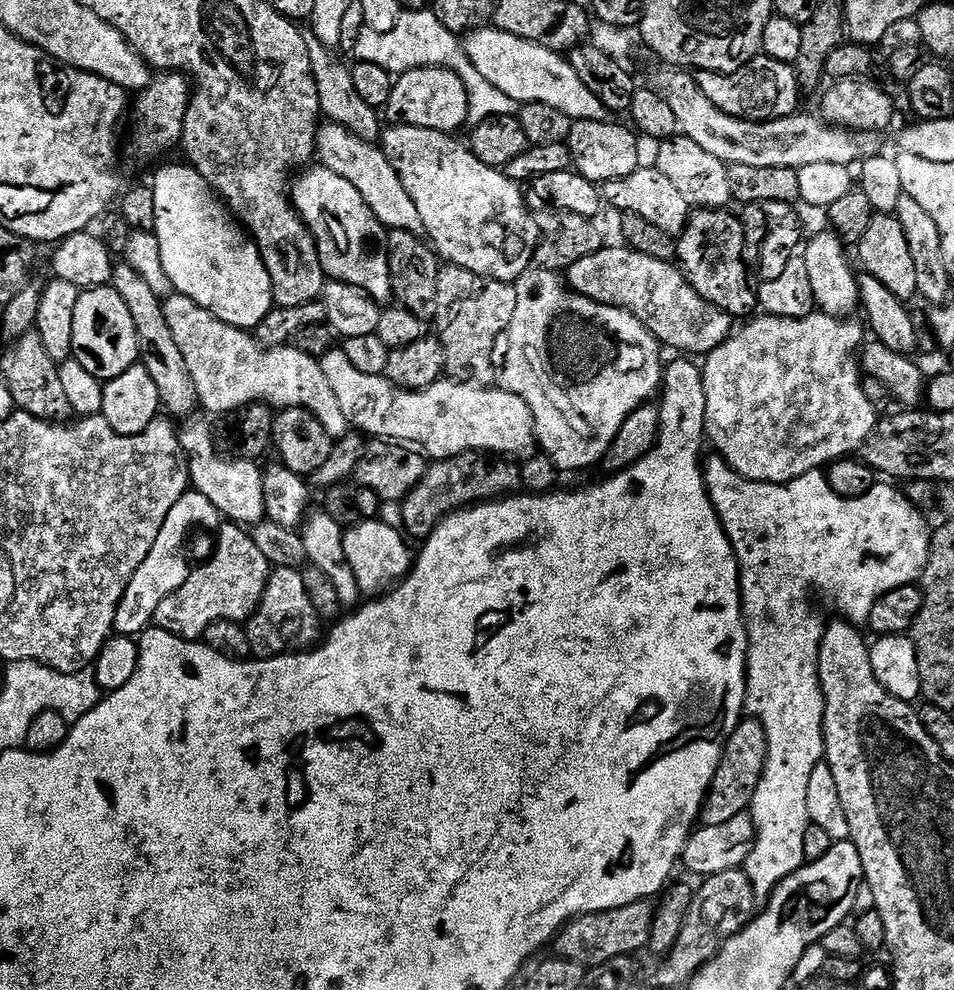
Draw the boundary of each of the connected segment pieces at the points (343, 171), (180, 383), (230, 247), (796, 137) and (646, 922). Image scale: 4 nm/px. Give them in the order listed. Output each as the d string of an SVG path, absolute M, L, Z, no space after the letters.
M324 122L316 133L316 156L323 167L346 178L346 182L350 182L350 186L354 186L354 190L362 194L366 206L374 210L385 229L404 228L407 232L423 233L424 227L422 217L418 214L418 206L410 202L410 194L406 194L406 186L402 186L383 148L369 140L358 138L340 124Z
M123 262L113 267L110 287L116 291L118 298L122 298L122 302L126 302L126 310L130 310L132 325L134 330L138 330L139 363L150 370L150 378L154 378L158 386L161 409L172 418L191 417L195 413L192 411L198 408L194 378L190 378L190 370L186 370L186 358L182 358L182 350L178 350L178 342L174 342L174 334L166 323L164 300L154 294L154 290L150 290L150 285L142 278L142 274L134 271L134 266Z
M179 163L158 169L156 177L150 180L150 187L154 190L154 231L158 246L162 246L162 266L166 266L166 274L179 295L198 302L198 306L210 310L214 318L230 326L255 330L274 307L270 274L262 262L258 246L224 201L213 192L206 178L202 178L202 174L198 174L198 170L194 170L191 164Z
M668 70L668 73L660 80L659 91L666 98L666 103L674 109L674 118L678 118L680 132L686 138L698 142L702 150L714 154L723 164L737 164L738 166L782 166L783 168L800 169L802 166L810 166L813 162L834 162L835 164L855 165L872 156L881 155L879 132L854 132L847 128L839 128L825 122L823 119L815 120L812 116L787 116L781 120L739 120L714 106L706 94L698 86L695 75L688 70Z
M651 899L630 902L605 912L588 912L585 916L573 916L559 932L554 941L555 955L562 960L578 962L587 969L592 969L618 955L635 957L636 952L644 952L648 946L652 919L656 905Z

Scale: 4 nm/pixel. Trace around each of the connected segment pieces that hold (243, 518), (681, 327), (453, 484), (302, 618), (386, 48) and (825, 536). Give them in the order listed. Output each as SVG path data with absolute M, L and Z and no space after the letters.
M189 419L185 423L189 424L185 428L181 427L179 429L180 444L183 446L188 457L188 475L190 477L191 487L197 492L206 494L206 498L210 498L210 502L214 502L214 506L220 511L221 517L227 518L233 524L251 526L265 519L264 491L262 490L264 477L261 465L256 465L252 460L231 460L230 457L216 452L216 440L212 437L211 426L204 420L196 419Z
M605 246L586 258L578 258L578 262L566 269L568 287L579 296L585 296L599 304L626 310L634 318L638 318L638 322L642 322L642 326L646 326L646 330L650 330L652 337L659 340L665 349L673 348L676 354L704 358L728 340L734 331L734 317L729 312L723 312L718 306L706 302L706 298L702 298L702 294L698 294L698 290L688 284L688 280L675 263L646 258L646 254L638 254L632 248L619 247Z
M463 452L429 463L424 477L401 503L403 531L413 541L423 542L452 512L477 502L491 502L519 493L522 488L520 464L511 464L508 460L511 459L487 452Z
M272 568L268 573L260 604L246 621L252 656L286 656L311 649L321 639L320 624L322 625L322 617L314 610L310 594L306 594L306 582L302 582L302 571L295 568Z
M408 10L398 18L398 26L386 34L378 34L378 30L364 28L358 36L357 48L354 53L359 62L374 62L389 70L408 68L449 68L466 86L468 95L468 124L475 126L486 122L486 118L495 116L516 116L518 105L510 94L502 94L498 86L486 82L478 70L464 53L461 37L455 32L446 30L442 22L438 22L435 11Z
M712 454L709 460L707 457L703 461L702 471L708 496L712 499L714 510L722 522L725 534L730 538L736 560L740 564L740 595L744 605L744 622L748 625L748 685L744 695L744 710L751 719L762 722L768 743L768 761L764 767L764 776L758 782L758 790L754 794L750 809L751 818L756 824L756 844L752 847L752 853L748 856L748 861L745 862L742 870L751 878L752 885L758 894L771 894L784 879L803 868L806 863L803 854L803 838L810 823L806 810L806 790L810 787L810 774L814 774L814 766L818 766L824 760L824 691L820 685L820 643L824 637L826 620L812 609L812 591L821 592L826 599L832 600L833 606L840 611L837 613L848 623L857 626L867 625L870 610L874 610L874 602L878 602L878 598L890 594L890 590L898 590L898 586L916 584L924 575L924 567L932 545L932 532L924 521L923 514L919 512L921 509L912 503L901 489L899 492L896 489L899 487L892 482L877 482L865 496L848 500L831 489L827 475L820 470L802 474L798 478L789 480L787 484L767 484L739 476L724 461L723 456Z

